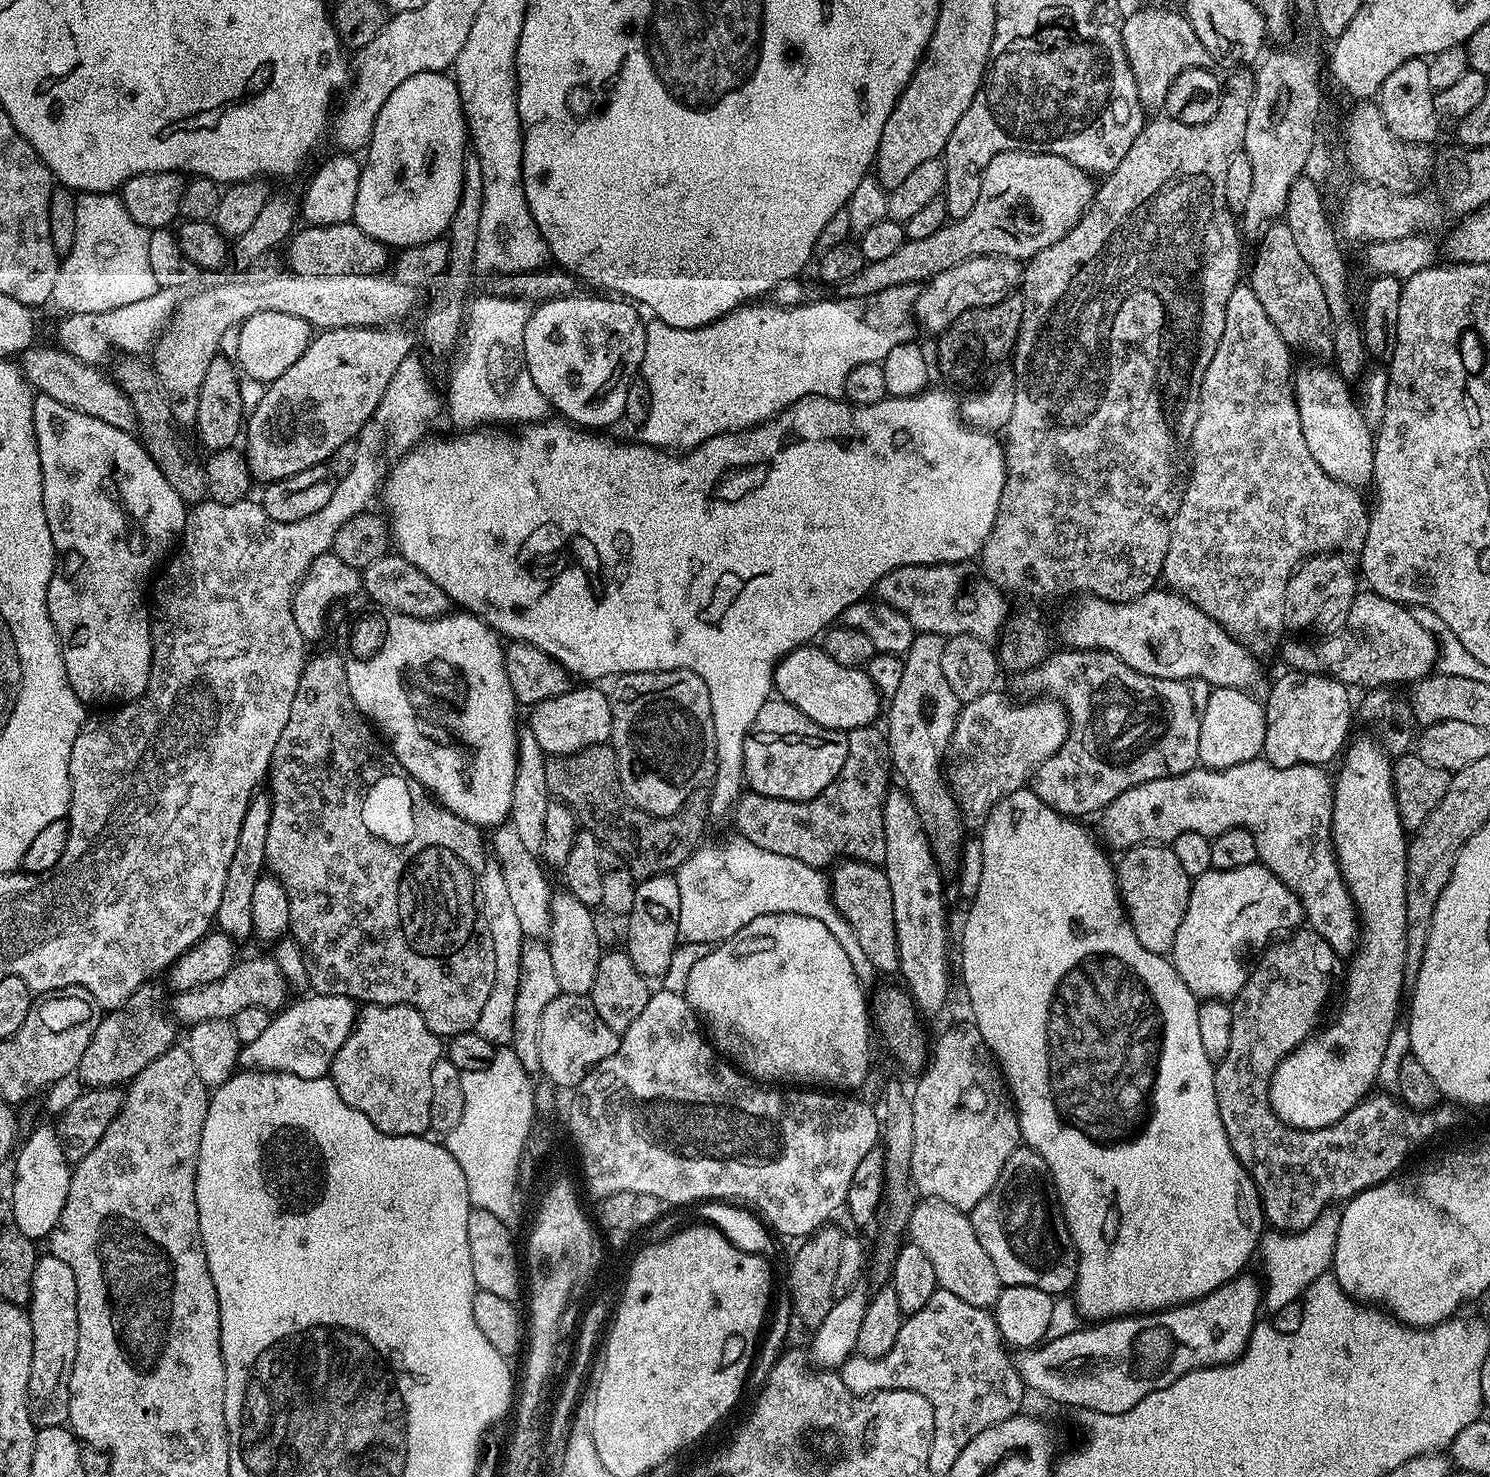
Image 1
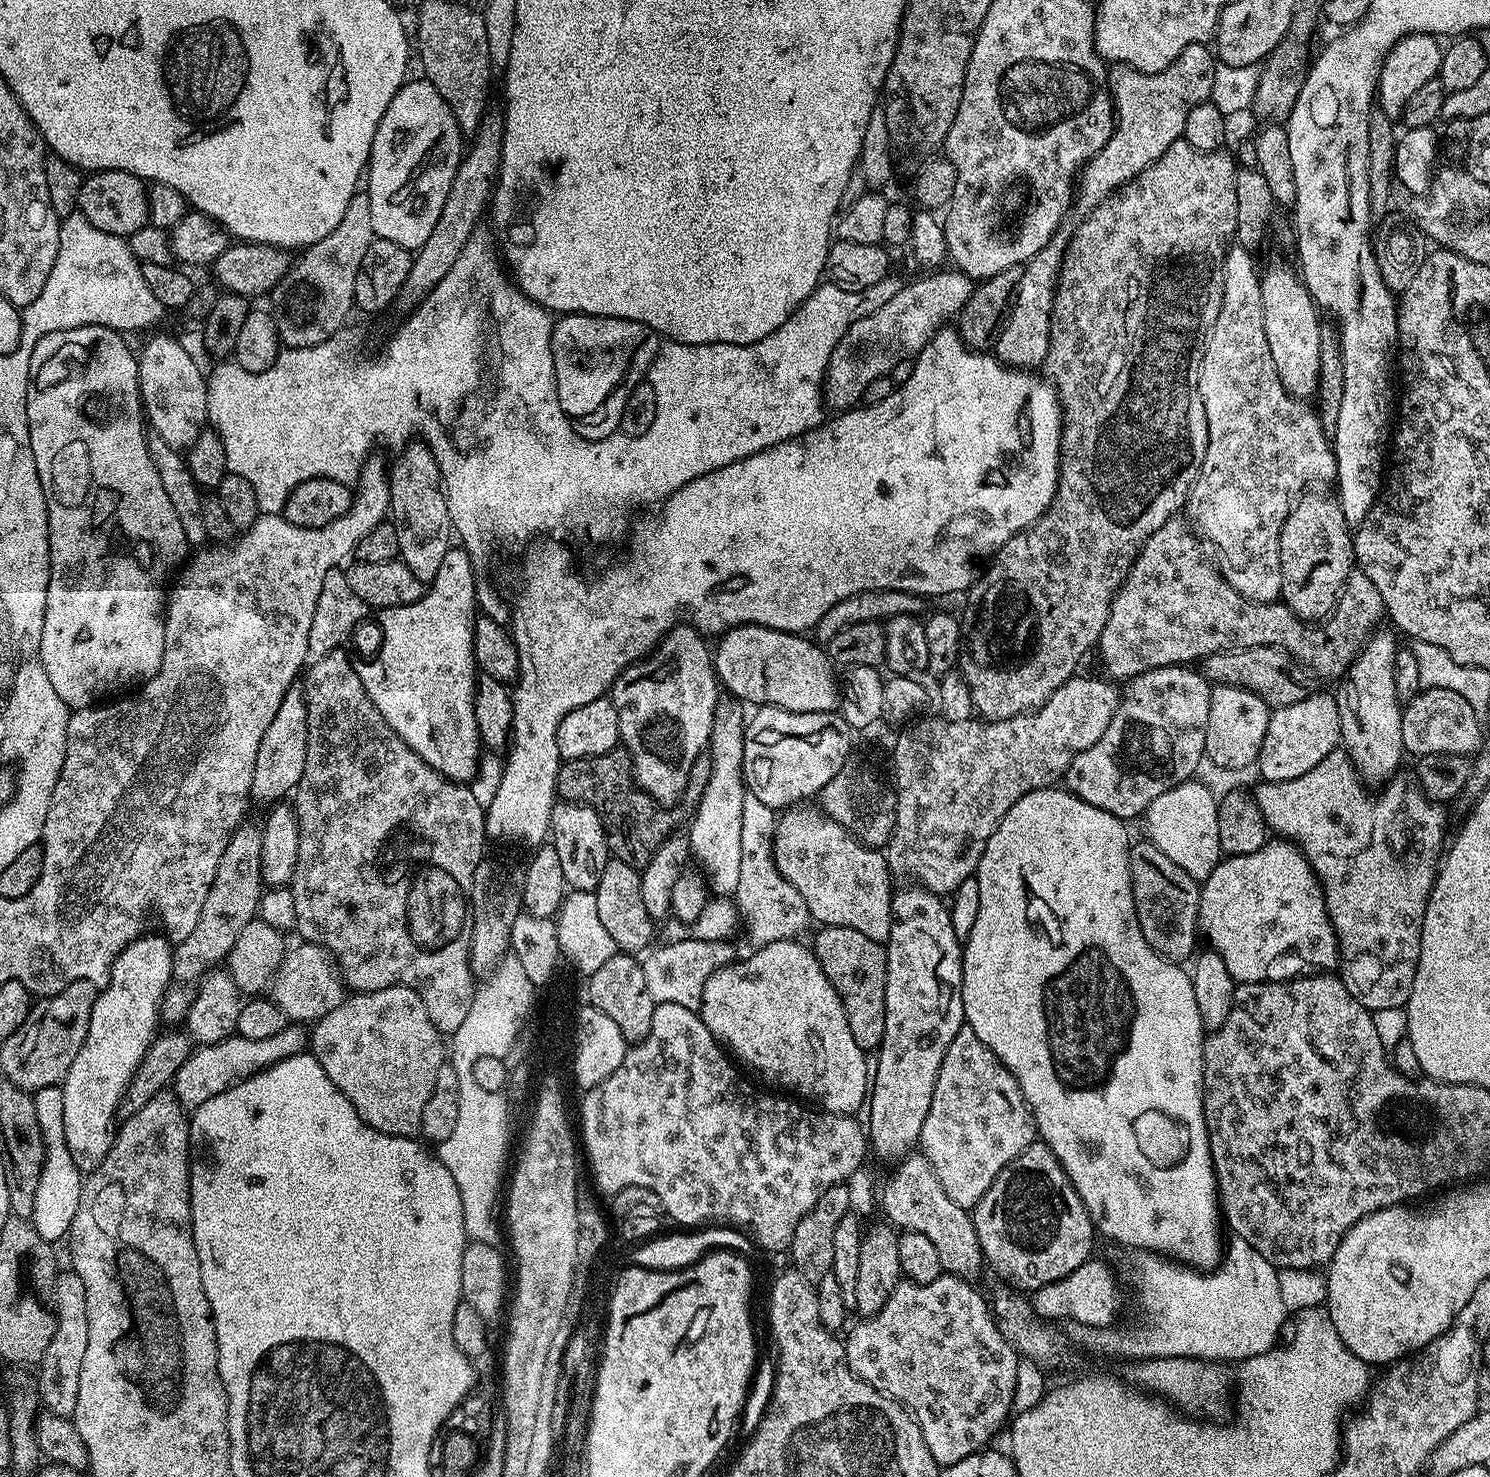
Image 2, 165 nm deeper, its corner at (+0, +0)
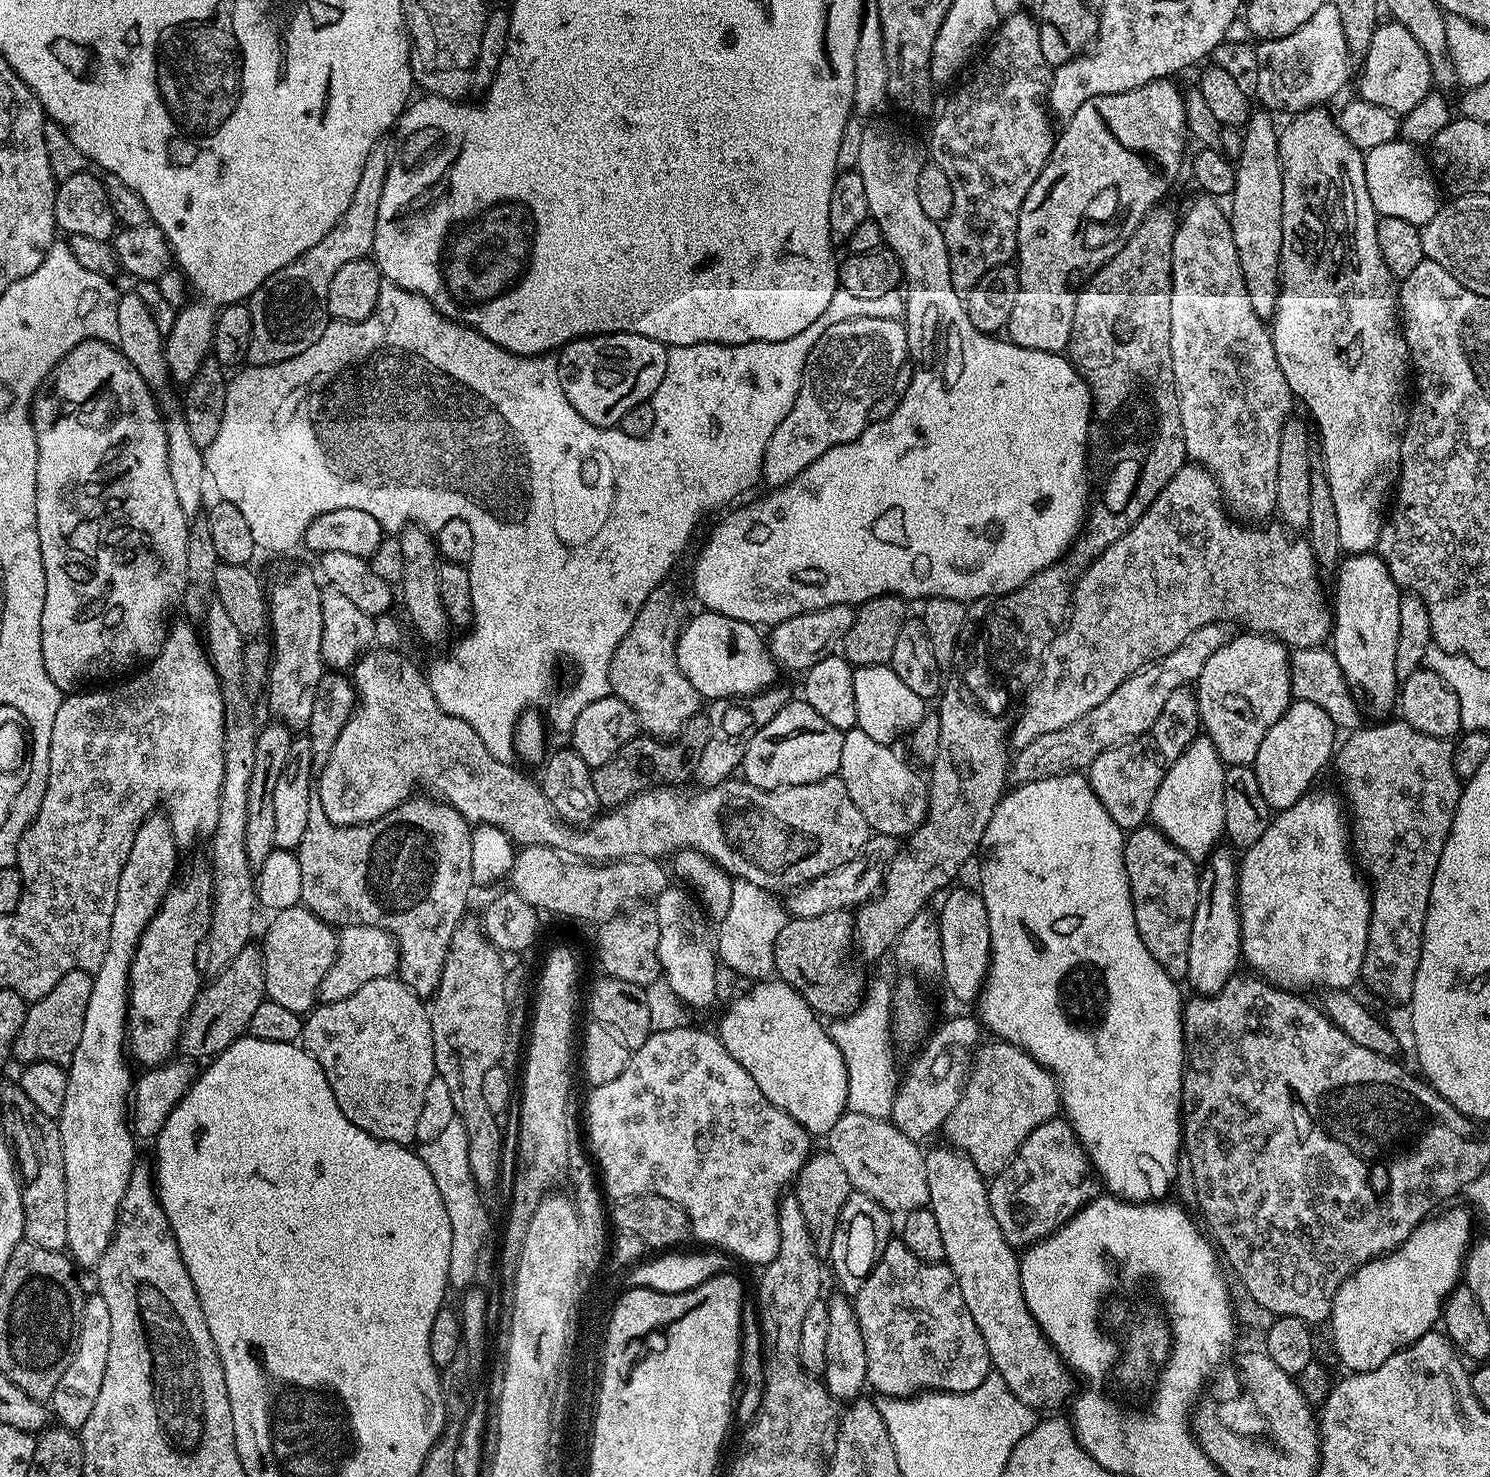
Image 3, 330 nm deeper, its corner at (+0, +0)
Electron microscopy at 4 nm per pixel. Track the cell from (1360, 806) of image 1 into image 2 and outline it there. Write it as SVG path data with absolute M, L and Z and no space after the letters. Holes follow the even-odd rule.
M1376 630L1363 641L1364 649L1355 653L1349 663L1348 671L1339 681L1340 689L1334 692L1338 702L1338 718L1340 719L1340 744L1343 751L1352 759L1352 765L1360 773L1361 780L1369 785L1380 786L1392 779L1401 771L1400 763L1406 759L1404 743L1402 742L1402 701L1396 692L1394 682L1394 658L1398 651L1397 633L1380 632Z

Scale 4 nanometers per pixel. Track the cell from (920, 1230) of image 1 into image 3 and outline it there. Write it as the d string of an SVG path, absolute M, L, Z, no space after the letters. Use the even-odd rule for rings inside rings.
M845 1111L826 1137L827 1151L838 1158L853 1189L878 1202L889 1214L907 1214L928 1204L930 1186L926 1182L925 1153L917 1141L906 1138L891 1119L870 1118L870 1114Z

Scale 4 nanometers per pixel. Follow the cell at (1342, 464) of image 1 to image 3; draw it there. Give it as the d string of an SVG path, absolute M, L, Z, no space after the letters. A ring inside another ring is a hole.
M1268 110L1253 111L1248 117L1247 124L1243 125L1244 141L1242 154L1235 161L1236 185L1230 197L1230 219L1234 246L1238 250L1238 262L1242 270L1242 278L1246 286L1246 294L1250 298L1250 306L1254 314L1261 320L1271 321L1276 313L1278 294L1282 287L1280 278L1280 251L1282 250L1282 170L1280 169L1280 138L1278 124L1272 121L1273 113Z

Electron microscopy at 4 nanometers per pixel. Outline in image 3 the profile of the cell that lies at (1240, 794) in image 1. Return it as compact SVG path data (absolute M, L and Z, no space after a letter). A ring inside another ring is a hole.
M1400 718L1376 722L1368 727L1372 728L1361 726L1349 731L1345 735L1348 737L1345 740L1343 737L1334 752L1334 768L1336 764L1340 784L1344 787L1342 796L1350 809L1350 840L1354 845L1354 860L1370 885L1372 898L1368 945L1360 980L1374 995L1407 1005L1414 994L1414 978L1424 941L1424 919L1430 902L1430 886L1434 882L1434 870L1438 870L1438 858L1442 858L1442 850L1454 822L1462 781L1454 770L1452 740L1422 734Z

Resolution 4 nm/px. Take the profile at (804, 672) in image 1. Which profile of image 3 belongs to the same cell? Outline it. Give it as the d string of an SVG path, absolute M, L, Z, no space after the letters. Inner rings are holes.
M700 610L694 616L680 631L676 640L676 653L682 674L686 674L690 686L698 690L701 698L711 702L727 696L753 696L756 692L765 692L777 683L776 659L757 625L726 618L707 610Z

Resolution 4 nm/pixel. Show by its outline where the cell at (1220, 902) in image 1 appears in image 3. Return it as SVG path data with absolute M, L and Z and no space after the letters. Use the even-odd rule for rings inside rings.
M1317 790L1309 791L1308 795L1303 796L1298 802L1294 802L1294 806L1277 811L1271 817L1266 826L1266 834L1262 834L1262 838L1258 838L1258 842L1254 842L1254 846L1243 849L1242 855L1238 860L1238 871L1236 874L1236 903L1240 910L1240 951L1242 953L1242 960L1245 965L1249 964L1253 973L1259 974L1263 979L1267 980L1269 984L1277 986L1296 986L1292 984L1317 984L1320 990L1348 990L1353 986L1352 983L1357 983L1360 980L1360 971L1362 970L1362 962L1366 954L1366 946L1368 945L1368 927L1370 926L1370 914L1372 913L1372 898L1370 895L1370 888L1362 879L1361 873L1358 871L1357 865L1354 863L1353 853L1350 851L1350 828L1346 823L1346 812L1342 807L1342 800L1339 795L1336 796L1332 792L1316 792Z

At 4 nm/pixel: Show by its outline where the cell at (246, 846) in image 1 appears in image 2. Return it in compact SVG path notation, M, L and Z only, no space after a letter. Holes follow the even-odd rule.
M299 683L292 684L286 690L286 698L282 698L282 706L270 721L266 734L262 734L262 742L258 742L258 758L254 758L254 774L252 775L251 799L263 806L279 804L287 794L295 793L298 782L302 778L302 770L306 770L306 738L308 737L308 711L303 687Z

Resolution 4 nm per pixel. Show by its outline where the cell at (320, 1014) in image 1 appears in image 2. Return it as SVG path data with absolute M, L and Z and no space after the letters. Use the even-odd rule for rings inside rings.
M289 1026L282 1030L282 1034L274 1034L271 1038L242 1038L238 1035L227 1036L217 1044L206 1044L197 1047L178 1070L174 1081L176 1101L185 1110L194 1110L202 1106L202 1102L214 1098L214 1094L222 1094L230 1090L235 1084L241 1084L255 1072L268 1068L272 1064L282 1062L291 1056L301 1055L306 1048L306 1032L300 1026Z

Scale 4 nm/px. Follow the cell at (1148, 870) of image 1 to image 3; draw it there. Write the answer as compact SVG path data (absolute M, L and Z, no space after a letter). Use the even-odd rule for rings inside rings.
M1155 826L1133 828L1124 837L1124 865L1130 882L1130 894L1134 906L1134 922L1138 926L1138 934L1154 954L1154 962L1170 974L1170 978L1180 982L1187 977L1190 959L1190 926L1194 922L1194 910L1200 897L1200 872L1197 861L1192 860L1178 846L1174 846Z

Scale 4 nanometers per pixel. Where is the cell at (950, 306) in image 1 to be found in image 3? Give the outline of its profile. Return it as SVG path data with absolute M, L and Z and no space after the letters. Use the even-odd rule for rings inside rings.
M858 317L838 322L838 326L830 326L830 330L826 330L826 334L822 334L822 338L818 338L818 342L810 350L798 398L790 414L782 418L778 430L774 430L770 438L764 455L763 483L768 483L769 489L781 488L783 484L788 484L795 476L802 474L802 470L806 470L810 462L822 458L826 450L858 439L862 430L870 423L870 406L874 406L874 402L878 402L878 398L882 398L891 389L892 379L898 368L906 363L909 356L906 330L899 319Z

